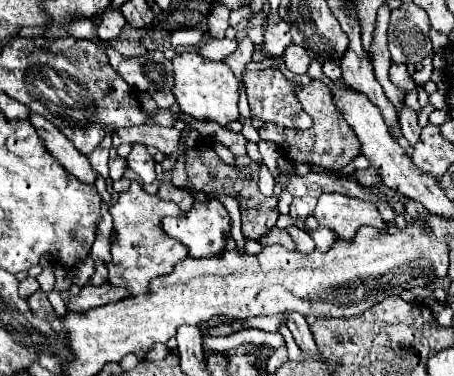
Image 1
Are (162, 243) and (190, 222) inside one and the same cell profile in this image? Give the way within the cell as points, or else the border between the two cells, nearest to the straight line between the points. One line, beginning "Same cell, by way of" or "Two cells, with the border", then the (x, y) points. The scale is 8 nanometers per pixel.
Two cells, with the border (184, 212), (182, 217), (165, 217), (162, 220), (162, 224), (167, 235), (174, 237), (177, 241), (188, 247), (190, 256)

